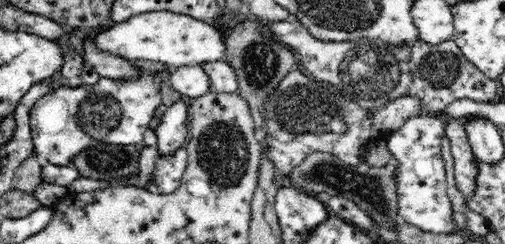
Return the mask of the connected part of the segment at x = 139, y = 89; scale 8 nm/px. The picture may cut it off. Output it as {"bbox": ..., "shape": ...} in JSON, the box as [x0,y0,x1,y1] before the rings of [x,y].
{"bbox":[29,71,168,166],"shape":[[[141,71],[141,77],[134,80],[110,80],[101,77],[94,85],[64,84],[46,95],[43,95],[29,111],[31,134],[35,153],[44,163],[57,166],[68,166],[72,159],[87,147],[98,144],[116,144],[119,146],[143,144],[144,131],[154,119],[154,111],[161,104],[160,84],[168,77],[168,71],[148,73]]]}

